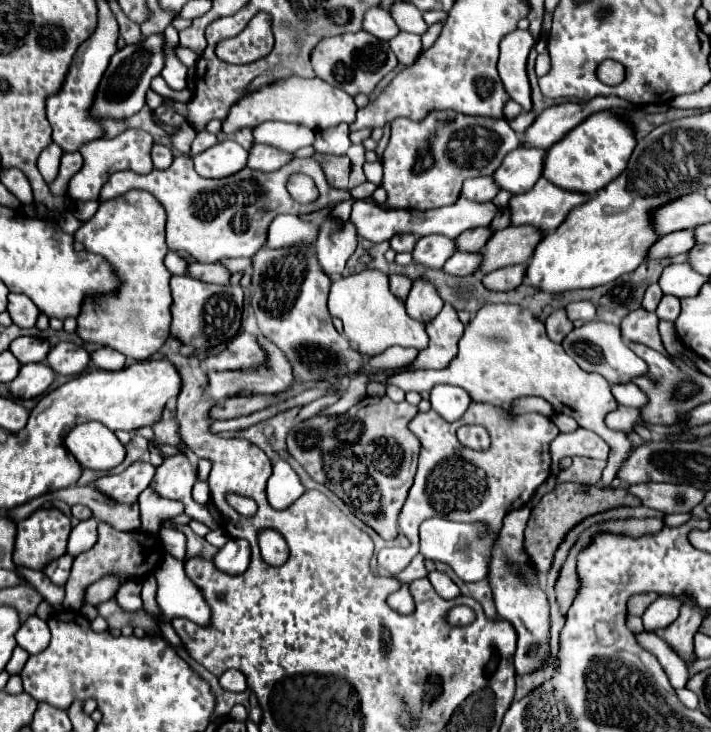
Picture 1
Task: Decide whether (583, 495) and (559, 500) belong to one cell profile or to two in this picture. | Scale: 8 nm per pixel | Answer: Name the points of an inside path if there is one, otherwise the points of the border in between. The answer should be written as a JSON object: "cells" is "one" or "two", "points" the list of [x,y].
{"cells":"one","points":[[565,505]]}

